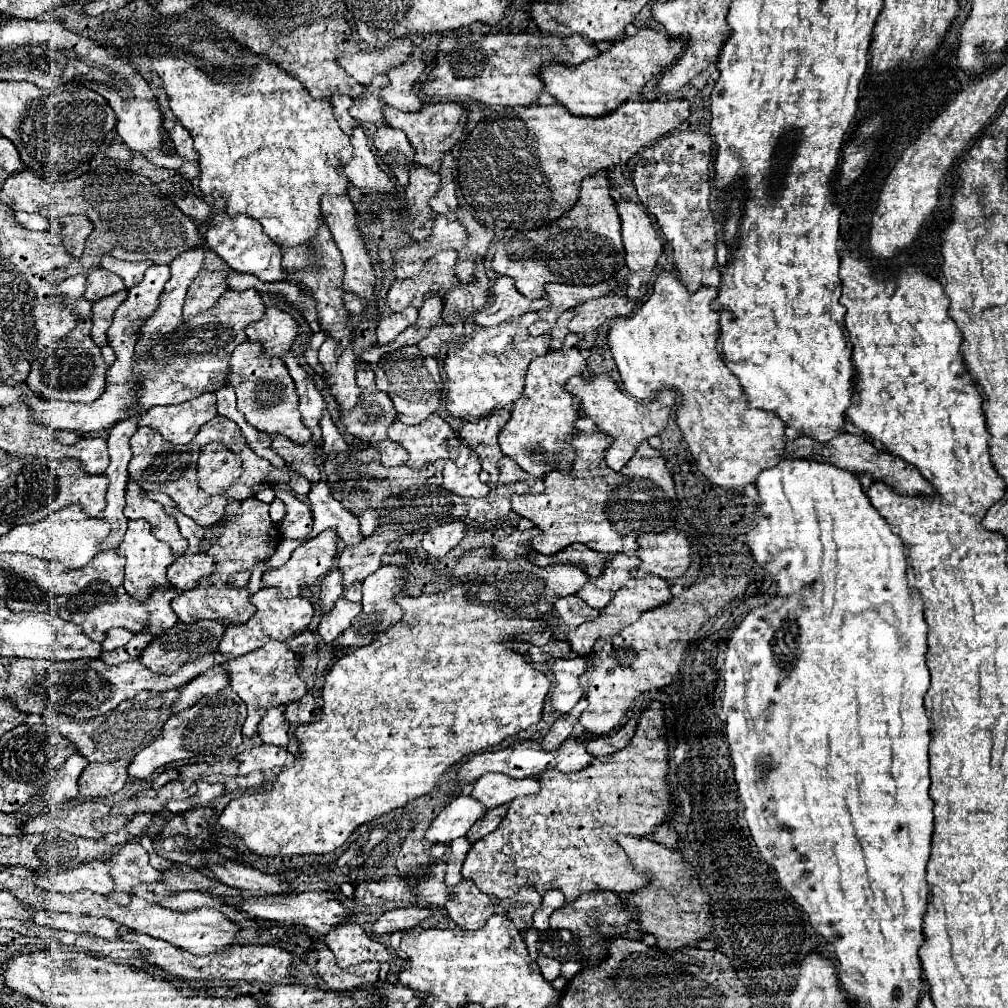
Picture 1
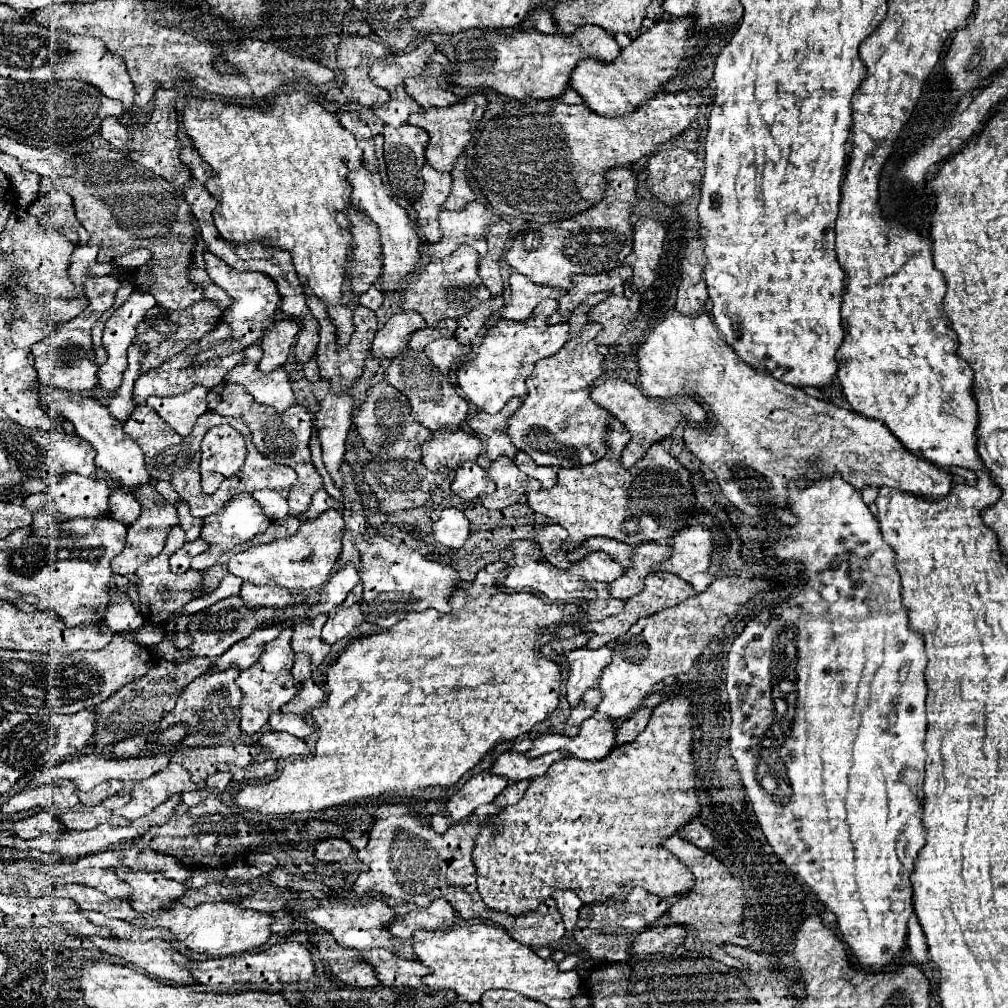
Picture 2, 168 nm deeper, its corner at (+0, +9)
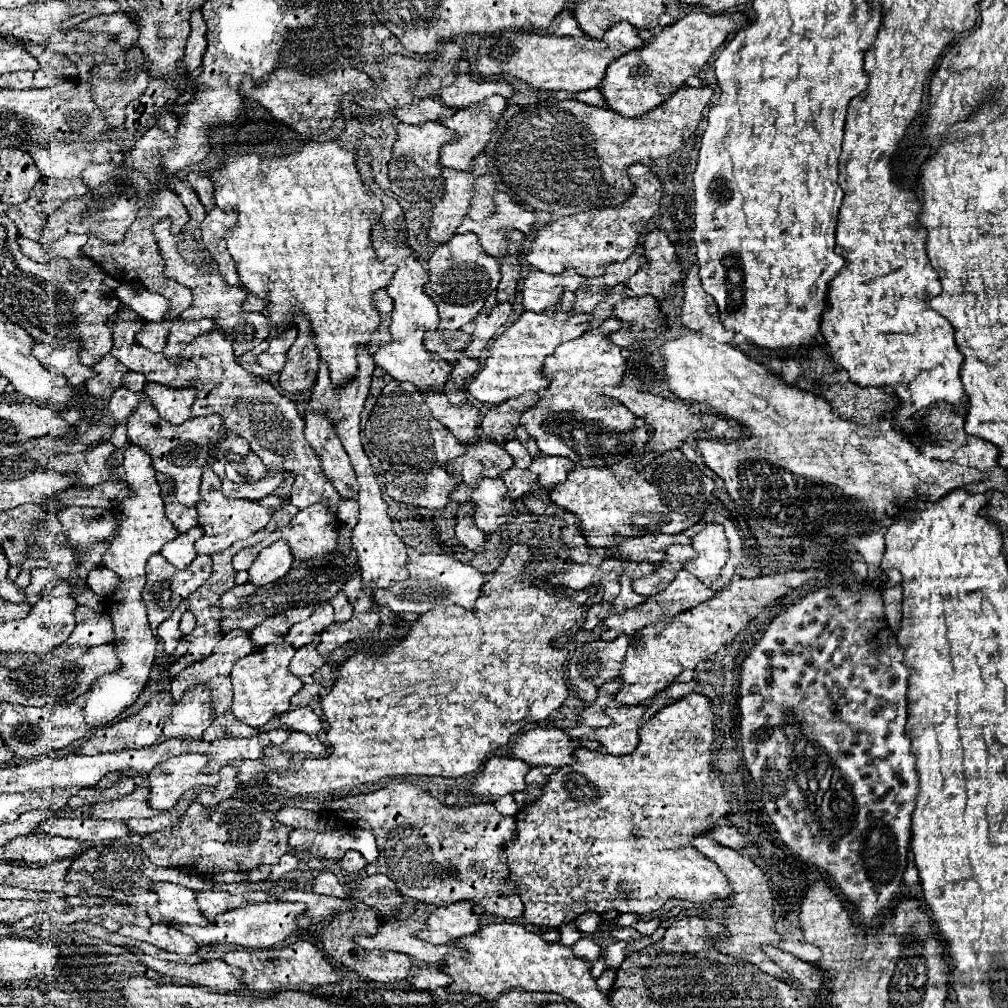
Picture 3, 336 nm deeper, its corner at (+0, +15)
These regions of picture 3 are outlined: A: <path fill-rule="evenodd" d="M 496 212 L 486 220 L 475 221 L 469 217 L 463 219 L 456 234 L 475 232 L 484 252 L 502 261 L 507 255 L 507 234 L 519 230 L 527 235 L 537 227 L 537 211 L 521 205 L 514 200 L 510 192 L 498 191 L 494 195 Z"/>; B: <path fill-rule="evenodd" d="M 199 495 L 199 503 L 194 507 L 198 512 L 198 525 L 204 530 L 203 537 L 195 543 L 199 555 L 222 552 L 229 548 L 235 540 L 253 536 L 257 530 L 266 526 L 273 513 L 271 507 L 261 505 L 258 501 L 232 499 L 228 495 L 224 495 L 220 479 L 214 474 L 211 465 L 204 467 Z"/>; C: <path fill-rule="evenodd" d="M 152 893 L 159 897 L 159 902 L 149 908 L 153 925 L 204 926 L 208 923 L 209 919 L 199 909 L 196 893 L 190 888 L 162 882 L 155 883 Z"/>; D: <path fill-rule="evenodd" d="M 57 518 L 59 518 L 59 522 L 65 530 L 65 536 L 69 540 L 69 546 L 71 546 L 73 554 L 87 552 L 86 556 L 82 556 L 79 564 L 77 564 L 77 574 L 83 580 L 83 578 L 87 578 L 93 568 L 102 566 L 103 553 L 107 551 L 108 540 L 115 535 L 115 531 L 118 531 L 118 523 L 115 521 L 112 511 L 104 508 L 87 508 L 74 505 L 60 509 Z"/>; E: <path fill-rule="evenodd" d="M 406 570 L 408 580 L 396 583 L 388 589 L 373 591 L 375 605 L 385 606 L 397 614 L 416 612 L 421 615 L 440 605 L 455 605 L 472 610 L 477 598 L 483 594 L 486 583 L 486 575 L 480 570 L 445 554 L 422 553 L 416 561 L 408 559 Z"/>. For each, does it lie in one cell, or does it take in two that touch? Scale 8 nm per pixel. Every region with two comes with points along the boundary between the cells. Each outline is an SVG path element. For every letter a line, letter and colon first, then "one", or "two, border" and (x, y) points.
A: one
B: one
C: one
D: one
E: one

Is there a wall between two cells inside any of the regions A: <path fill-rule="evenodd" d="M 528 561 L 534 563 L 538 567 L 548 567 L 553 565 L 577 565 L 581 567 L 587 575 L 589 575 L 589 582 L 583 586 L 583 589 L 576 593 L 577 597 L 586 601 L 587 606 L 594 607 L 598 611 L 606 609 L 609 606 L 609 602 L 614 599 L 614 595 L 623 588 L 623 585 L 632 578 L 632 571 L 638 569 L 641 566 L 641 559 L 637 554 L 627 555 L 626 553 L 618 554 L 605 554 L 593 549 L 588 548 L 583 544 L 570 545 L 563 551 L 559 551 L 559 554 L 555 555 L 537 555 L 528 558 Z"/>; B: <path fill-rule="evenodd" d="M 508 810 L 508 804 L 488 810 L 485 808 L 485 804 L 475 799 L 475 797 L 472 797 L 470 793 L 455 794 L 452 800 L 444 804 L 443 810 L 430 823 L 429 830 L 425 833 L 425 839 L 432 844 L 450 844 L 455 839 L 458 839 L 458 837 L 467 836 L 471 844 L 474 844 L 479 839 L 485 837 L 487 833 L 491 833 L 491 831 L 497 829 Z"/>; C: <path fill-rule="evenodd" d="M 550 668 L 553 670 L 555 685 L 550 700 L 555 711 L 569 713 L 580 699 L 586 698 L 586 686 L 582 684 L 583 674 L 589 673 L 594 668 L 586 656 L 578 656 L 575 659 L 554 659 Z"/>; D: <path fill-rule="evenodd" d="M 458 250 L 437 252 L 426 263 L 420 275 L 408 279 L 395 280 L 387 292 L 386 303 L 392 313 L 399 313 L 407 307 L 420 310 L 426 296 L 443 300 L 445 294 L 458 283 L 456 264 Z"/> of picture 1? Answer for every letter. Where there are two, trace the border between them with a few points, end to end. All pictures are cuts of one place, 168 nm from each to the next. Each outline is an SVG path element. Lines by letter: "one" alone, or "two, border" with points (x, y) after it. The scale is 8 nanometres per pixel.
A: two, border (612, 554), (609, 561), (603, 567), (603, 571), (598, 576), (590, 578)
B: two, border (488, 810), (466, 832), (467, 835)
C: one
D: one

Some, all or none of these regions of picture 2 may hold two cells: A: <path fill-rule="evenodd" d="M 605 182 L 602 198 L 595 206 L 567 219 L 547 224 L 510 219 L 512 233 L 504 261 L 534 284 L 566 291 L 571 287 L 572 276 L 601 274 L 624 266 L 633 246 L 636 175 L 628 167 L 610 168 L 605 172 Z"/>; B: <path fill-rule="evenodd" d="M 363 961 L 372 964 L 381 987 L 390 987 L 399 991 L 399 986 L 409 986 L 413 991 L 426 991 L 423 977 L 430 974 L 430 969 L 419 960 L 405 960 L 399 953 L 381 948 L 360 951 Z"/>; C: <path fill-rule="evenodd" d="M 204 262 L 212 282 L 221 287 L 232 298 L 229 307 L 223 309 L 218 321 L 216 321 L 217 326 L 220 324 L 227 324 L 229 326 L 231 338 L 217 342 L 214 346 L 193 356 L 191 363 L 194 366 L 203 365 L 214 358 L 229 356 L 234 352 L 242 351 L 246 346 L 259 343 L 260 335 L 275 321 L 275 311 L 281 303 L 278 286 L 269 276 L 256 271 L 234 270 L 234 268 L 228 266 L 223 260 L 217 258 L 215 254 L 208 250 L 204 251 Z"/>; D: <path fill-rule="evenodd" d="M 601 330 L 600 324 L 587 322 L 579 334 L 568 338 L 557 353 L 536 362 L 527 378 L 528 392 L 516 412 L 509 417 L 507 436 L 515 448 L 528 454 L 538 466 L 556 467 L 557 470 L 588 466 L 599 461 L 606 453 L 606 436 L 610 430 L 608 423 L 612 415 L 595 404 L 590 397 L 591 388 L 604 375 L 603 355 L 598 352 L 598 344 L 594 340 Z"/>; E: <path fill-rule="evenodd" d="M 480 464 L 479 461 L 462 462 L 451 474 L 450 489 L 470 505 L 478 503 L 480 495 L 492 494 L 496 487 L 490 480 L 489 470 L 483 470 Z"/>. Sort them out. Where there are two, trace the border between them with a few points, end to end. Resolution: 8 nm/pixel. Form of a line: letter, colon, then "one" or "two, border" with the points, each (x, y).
A: one
B: one
C: one
D: one
E: one

